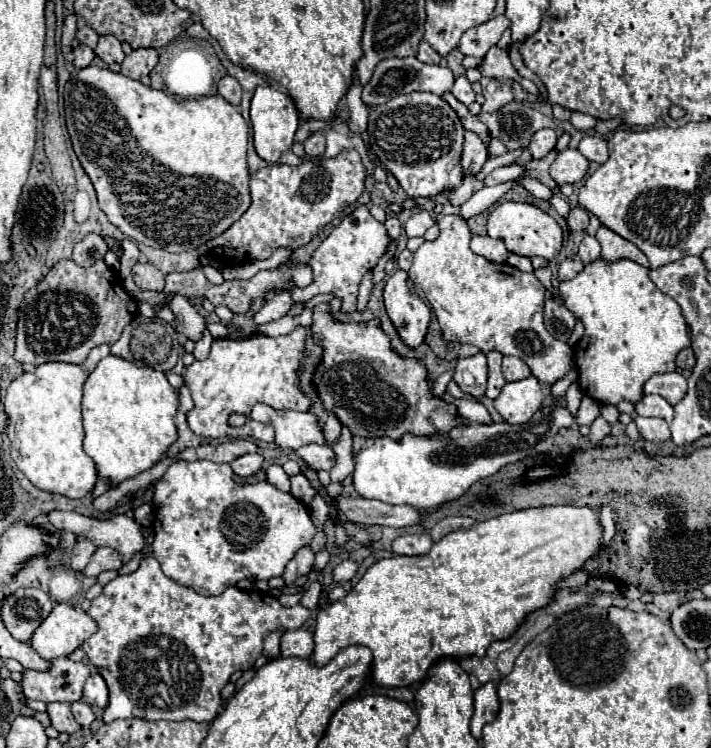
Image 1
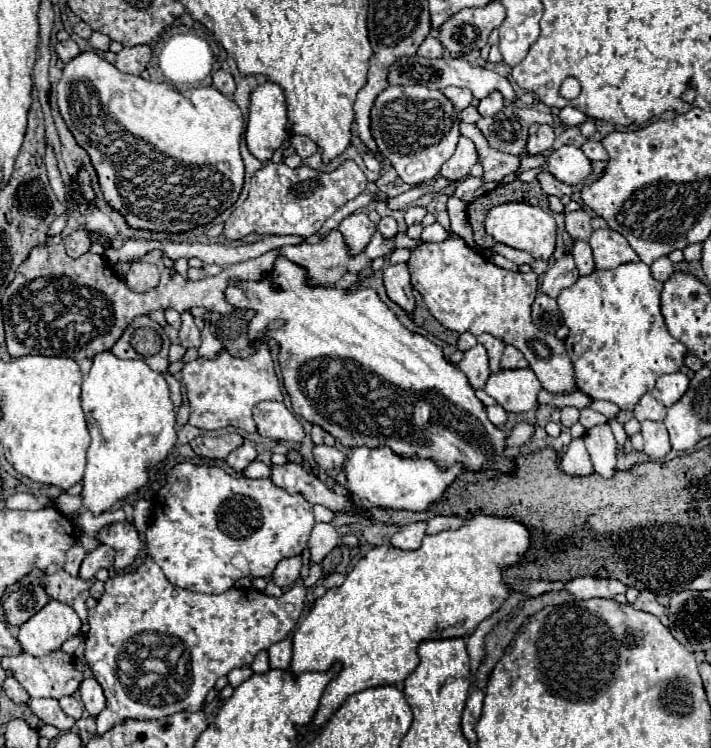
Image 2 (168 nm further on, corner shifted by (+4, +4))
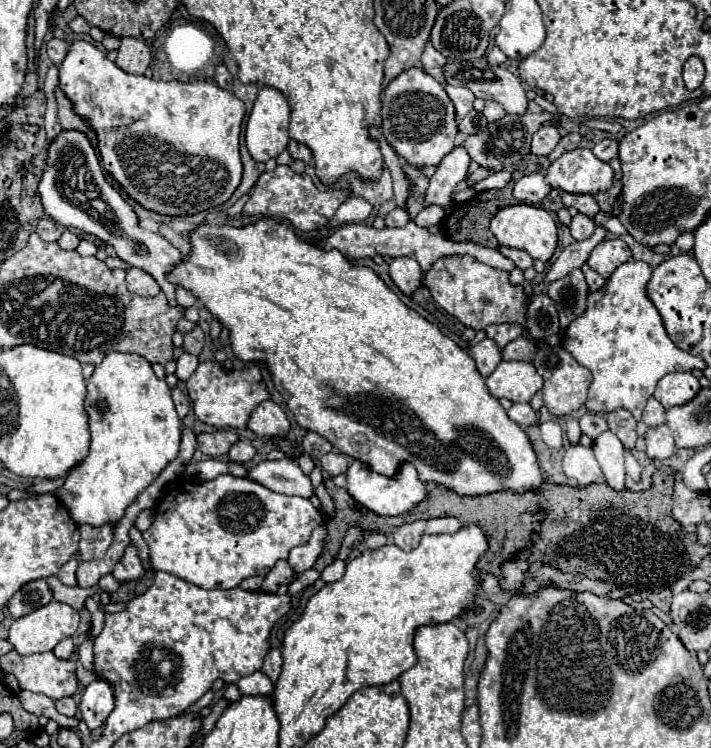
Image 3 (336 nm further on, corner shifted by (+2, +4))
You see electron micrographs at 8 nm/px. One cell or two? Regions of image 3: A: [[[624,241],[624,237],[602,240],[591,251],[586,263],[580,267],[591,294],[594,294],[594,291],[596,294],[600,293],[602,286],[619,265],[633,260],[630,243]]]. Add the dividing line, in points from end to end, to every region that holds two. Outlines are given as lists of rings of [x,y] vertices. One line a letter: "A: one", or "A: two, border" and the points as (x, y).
A: two, border (585, 263), (596, 271), (606, 280)

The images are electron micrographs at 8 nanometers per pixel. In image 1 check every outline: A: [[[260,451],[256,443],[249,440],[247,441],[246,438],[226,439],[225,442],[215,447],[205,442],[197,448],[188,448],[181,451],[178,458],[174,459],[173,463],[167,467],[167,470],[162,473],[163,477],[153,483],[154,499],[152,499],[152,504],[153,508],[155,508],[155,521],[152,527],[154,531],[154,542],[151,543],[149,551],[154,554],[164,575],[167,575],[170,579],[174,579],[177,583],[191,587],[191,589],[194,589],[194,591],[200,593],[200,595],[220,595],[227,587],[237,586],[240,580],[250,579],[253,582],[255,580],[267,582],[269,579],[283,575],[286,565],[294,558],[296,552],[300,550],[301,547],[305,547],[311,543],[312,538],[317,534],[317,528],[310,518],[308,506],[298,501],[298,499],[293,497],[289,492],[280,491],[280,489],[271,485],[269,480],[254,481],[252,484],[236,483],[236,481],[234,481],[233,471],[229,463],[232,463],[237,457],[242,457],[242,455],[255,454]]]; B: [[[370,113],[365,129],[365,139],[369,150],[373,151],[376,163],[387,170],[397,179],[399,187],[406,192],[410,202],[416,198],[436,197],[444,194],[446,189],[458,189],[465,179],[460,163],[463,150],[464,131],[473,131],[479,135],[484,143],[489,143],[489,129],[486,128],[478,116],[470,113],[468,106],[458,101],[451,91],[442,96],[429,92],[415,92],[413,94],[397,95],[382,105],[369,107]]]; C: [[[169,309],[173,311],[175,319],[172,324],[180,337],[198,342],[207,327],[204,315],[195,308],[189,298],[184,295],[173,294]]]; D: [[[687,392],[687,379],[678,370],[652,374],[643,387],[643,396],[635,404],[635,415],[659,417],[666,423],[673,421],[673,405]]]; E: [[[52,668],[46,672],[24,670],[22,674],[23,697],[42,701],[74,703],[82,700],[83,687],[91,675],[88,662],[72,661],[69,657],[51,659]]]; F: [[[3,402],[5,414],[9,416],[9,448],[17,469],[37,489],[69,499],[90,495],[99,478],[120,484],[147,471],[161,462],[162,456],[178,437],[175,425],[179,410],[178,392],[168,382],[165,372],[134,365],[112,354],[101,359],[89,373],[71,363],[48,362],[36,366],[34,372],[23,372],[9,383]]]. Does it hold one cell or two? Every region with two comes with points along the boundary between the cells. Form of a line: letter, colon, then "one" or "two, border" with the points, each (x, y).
A: two, border (178, 458), (185, 460), (205, 458), (211, 459), (214, 462), (228, 464)
B: two, border (441, 96), (455, 112), (464, 130)
C: one
D: two, border (643, 394), (657, 393), (672, 405)
E: one
F: two, border (88, 373), (83, 383), (80, 401), (84, 432), (82, 447), (95, 464), (99, 477)

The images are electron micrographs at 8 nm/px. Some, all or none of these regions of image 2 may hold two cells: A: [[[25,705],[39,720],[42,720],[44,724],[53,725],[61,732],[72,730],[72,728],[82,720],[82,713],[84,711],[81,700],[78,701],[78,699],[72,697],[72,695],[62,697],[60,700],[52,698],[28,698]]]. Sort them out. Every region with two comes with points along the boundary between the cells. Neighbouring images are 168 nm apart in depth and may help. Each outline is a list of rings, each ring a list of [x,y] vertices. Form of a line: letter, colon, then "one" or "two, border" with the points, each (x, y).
A: two, border (59, 700), (59, 706), (69, 716), (78, 721)

